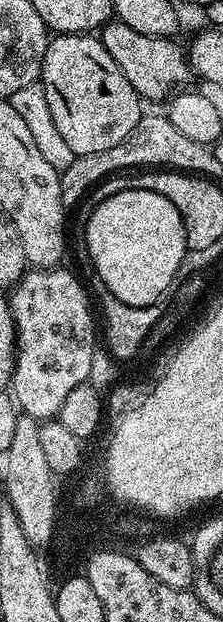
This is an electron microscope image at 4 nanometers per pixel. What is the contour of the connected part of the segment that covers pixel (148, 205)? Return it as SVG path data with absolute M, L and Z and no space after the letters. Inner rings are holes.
M129 189L120 191L104 199L85 218L86 249L90 252L90 261L98 272L98 281L106 285L108 291L120 299L121 303L130 304L132 308L144 308L156 304L166 297L172 277L186 253L186 232L180 211L156 191L147 189Z

